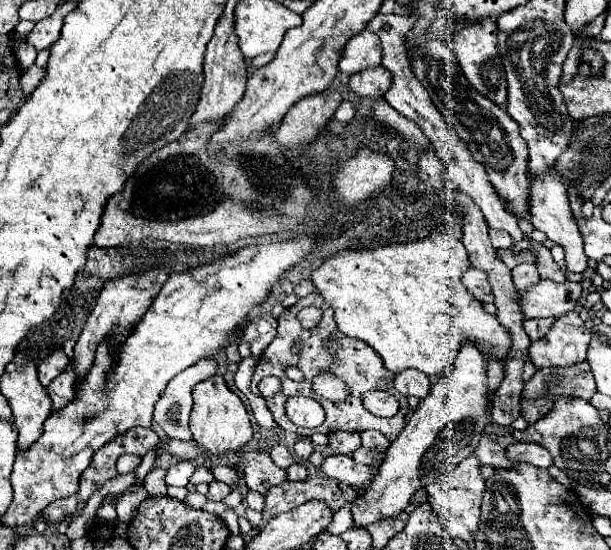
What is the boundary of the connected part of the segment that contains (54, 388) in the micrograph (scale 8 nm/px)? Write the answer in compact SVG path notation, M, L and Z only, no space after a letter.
M74 361L68 363L64 373L60 373L46 389L52 397L52 411L64 407L64 403L70 403L74 399L74 383L76 383L76 371Z

